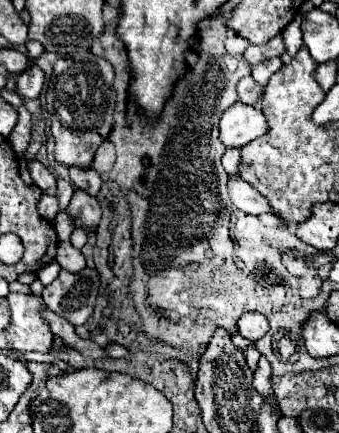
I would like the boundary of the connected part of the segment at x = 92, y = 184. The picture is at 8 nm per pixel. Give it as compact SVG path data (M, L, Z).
M74 167L74 169L70 169L70 179L78 189L82 189L82 191L86 191L90 195L96 195L100 191L100 187L102 187L102 177L94 169L78 169L78 167Z

